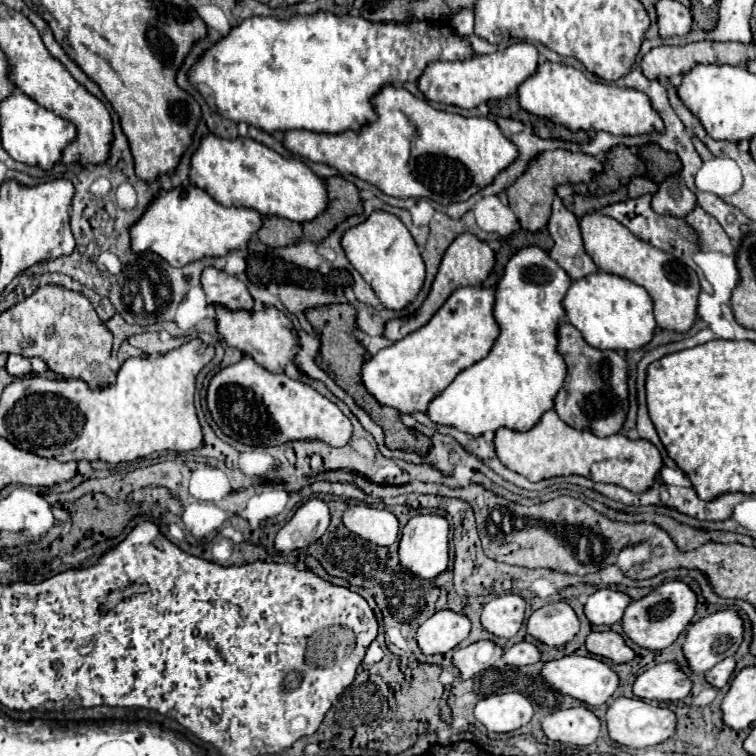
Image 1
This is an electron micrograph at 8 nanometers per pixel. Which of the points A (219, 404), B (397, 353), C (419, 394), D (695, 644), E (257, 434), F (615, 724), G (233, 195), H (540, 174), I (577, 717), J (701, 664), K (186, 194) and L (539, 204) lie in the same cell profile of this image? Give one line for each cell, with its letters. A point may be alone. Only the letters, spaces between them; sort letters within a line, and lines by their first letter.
A E
B C
D J
F
G
H L
I
K

